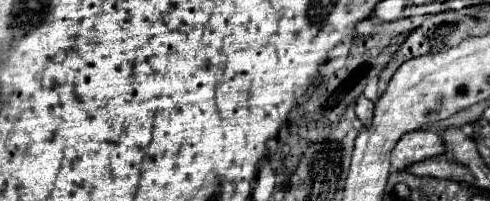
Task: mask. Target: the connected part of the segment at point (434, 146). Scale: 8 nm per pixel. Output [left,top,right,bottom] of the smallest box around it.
[391,130,445,172]

